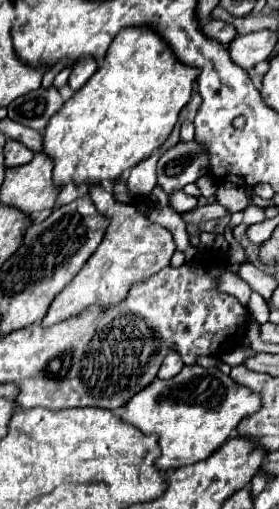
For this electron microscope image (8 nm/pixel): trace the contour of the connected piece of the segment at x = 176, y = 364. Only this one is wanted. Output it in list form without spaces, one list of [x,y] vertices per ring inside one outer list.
[[[172,350],[172,354],[168,354],[168,358],[164,360],[164,366],[160,368],[158,378],[160,380],[170,380],[170,378],[174,378],[182,370],[182,366],[184,366],[184,362],[182,362],[180,354],[176,354],[176,350]]]

